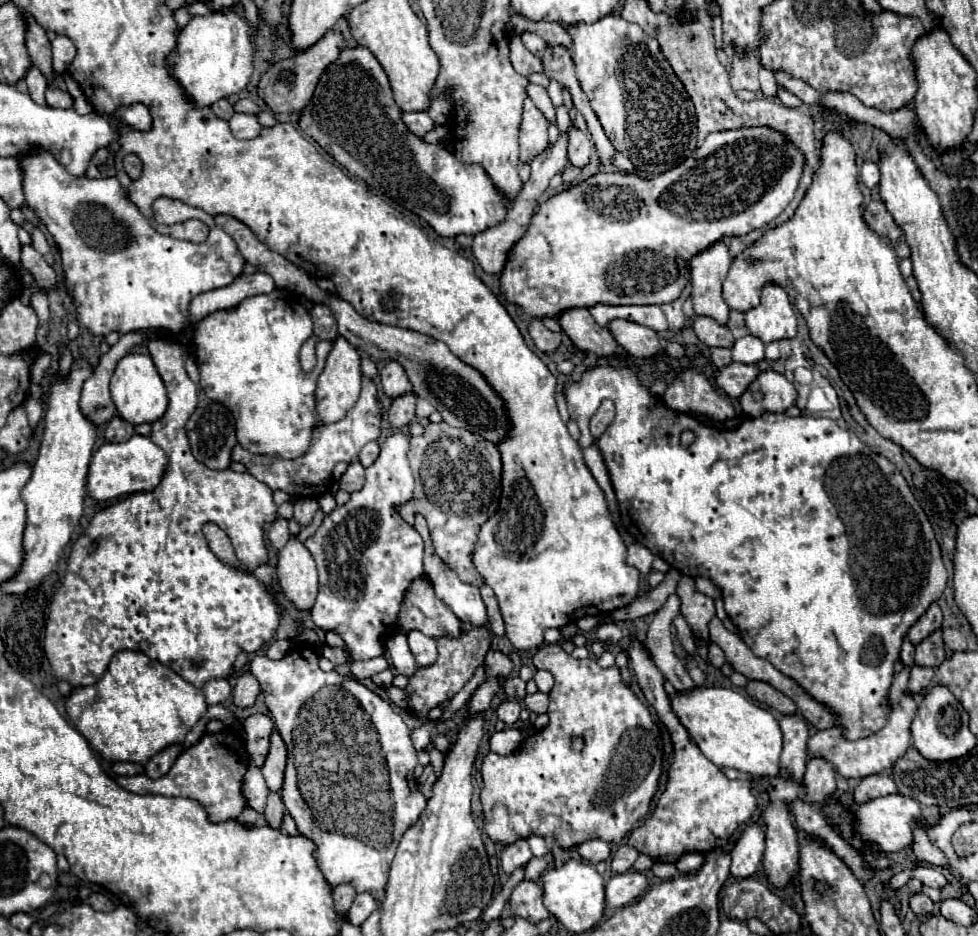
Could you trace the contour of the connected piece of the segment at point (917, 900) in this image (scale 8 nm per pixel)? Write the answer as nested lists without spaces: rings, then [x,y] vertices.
[[[917,892],[917,894],[911,896],[911,908],[913,908],[915,914],[931,914],[933,912],[933,902],[923,892]]]

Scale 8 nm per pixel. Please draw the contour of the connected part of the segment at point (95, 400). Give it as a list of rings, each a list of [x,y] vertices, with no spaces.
[[[141,330],[141,332],[131,332],[119,338],[115,346],[107,354],[101,356],[99,366],[93,370],[93,376],[83,384],[81,390],[81,410],[83,414],[93,422],[93,424],[105,424],[113,418],[115,414],[115,404],[111,402],[109,396],[109,380],[115,372],[117,362],[133,350],[133,346],[143,344],[147,338],[157,336],[155,330]]]

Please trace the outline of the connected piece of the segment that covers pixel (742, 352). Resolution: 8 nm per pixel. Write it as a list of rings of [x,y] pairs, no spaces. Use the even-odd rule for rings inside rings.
[[[747,334],[743,338],[739,338],[735,344],[733,344],[733,360],[735,362],[743,362],[743,364],[759,364],[763,358],[765,358],[765,344]]]

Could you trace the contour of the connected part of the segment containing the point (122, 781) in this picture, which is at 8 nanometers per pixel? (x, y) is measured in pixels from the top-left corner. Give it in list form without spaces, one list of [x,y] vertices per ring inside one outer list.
[[[223,730],[217,734],[203,734],[197,744],[179,754],[171,770],[153,780],[145,774],[141,776],[117,776],[115,782],[135,794],[161,794],[161,796],[185,796],[197,800],[205,812],[209,822],[221,824],[227,820],[235,820],[245,808],[247,798],[241,794],[241,782],[245,778],[245,770],[249,770],[249,752],[245,750],[245,742],[233,730]]]

